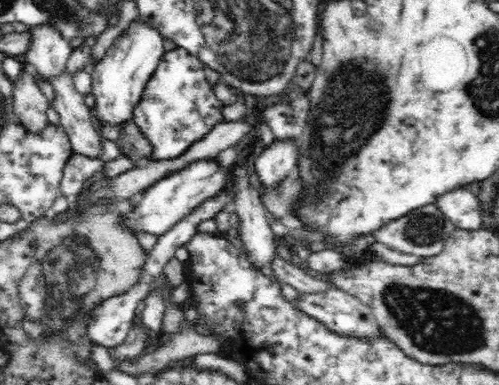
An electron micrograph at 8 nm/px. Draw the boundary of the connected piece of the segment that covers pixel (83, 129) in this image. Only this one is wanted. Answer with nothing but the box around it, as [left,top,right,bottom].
[51,74,103,160]

